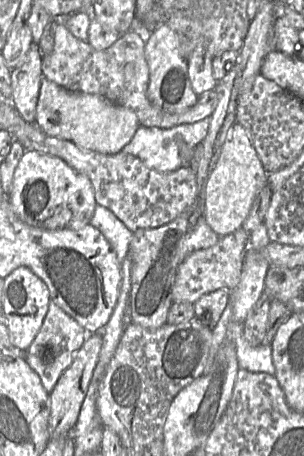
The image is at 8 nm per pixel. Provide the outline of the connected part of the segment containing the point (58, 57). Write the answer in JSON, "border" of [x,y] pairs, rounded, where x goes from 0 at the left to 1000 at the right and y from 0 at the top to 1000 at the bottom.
{"border":[[[194,50],[178,70],[174,110],[138,125],[138,167],[217,197],[329,208],[378,228],[424,237],[451,252],[461,274],[490,281],[566,281],[694,257],[717,226],[717,211],[704,197],[664,206],[635,235],[589,250],[539,246],[490,221],[490,147],[477,125],[477,96],[477,75],[457,59],[444,59],[398,75],[359,105],[319,112],[286,90],[250,83],[211,50]]]}

